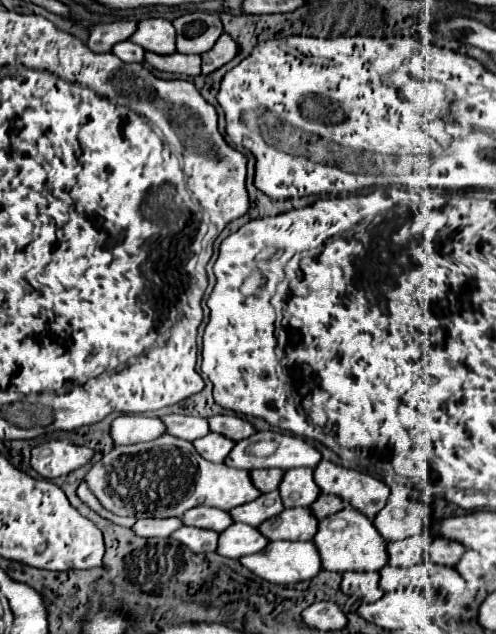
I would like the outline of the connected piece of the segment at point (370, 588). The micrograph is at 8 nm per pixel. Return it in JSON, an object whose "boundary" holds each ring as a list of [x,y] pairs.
{"boundary":[[[345,572],[341,590],[351,596],[361,596],[363,602],[379,600],[385,594],[385,592],[381,592],[381,586],[379,586],[379,572],[369,572],[369,574]]]}

